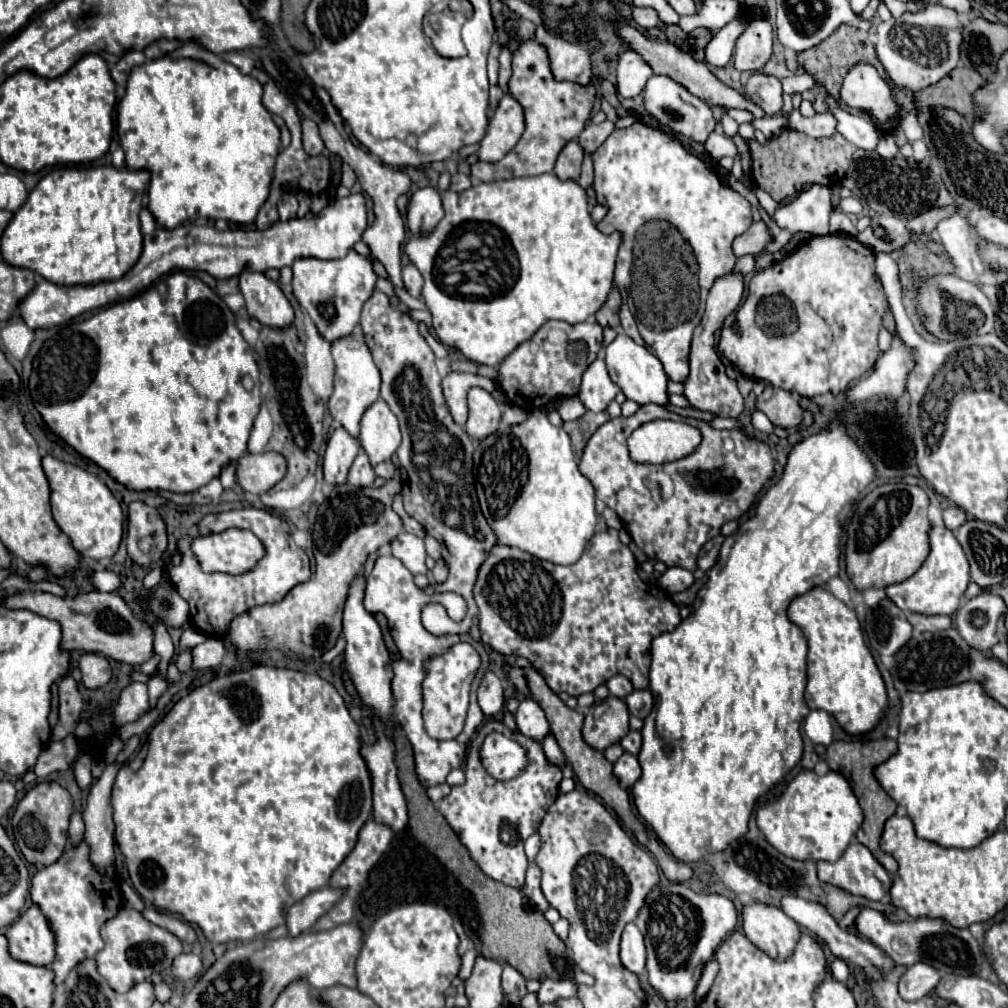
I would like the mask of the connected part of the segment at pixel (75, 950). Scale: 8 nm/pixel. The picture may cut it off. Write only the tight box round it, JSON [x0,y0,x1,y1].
[30,843,123,985]

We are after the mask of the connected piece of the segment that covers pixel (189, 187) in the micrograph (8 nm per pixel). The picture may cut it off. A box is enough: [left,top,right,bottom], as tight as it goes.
[117,43,279,229]

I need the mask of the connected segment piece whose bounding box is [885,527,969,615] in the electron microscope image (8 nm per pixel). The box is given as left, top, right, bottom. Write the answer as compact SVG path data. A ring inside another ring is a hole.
M933 527L929 531L929 545L931 551L921 569L907 581L899 585L889 585L885 589L887 597L903 611L913 611L921 615L953 615L969 585L969 563L953 531L949 531L947 527Z

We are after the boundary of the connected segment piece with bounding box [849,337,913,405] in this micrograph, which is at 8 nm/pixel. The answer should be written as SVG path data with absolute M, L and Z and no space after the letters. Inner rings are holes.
M893 337L891 349L881 353L875 363L875 369L851 385L849 389L849 405L865 401L869 397L885 397L897 399L905 391L905 381L909 371L913 369L913 355L901 341L901 337Z

